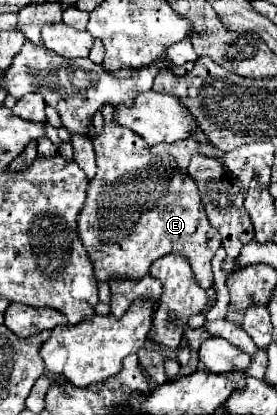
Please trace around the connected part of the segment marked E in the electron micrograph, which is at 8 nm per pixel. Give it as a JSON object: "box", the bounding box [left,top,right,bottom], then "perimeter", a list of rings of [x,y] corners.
{"box":[78,107,220,289],"perimeter":[[[104,107],[102,115],[104,115],[102,133],[100,135],[94,135],[92,131],[88,133],[94,143],[98,171],[96,171],[96,177],[88,185],[88,199],[78,217],[78,233],[80,233],[82,245],[86,247],[94,263],[96,279],[104,283],[110,283],[112,279],[120,279],[120,277],[138,281],[148,273],[152,261],[170,253],[180,253],[190,261],[194,277],[202,285],[202,289],[212,287],[210,261],[216,249],[220,247],[220,235],[208,223],[196,183],[188,175],[182,175],[176,163],[154,163],[148,153],[148,145],[142,137],[134,135],[134,131],[130,129],[124,129],[112,123],[110,107]]]}

